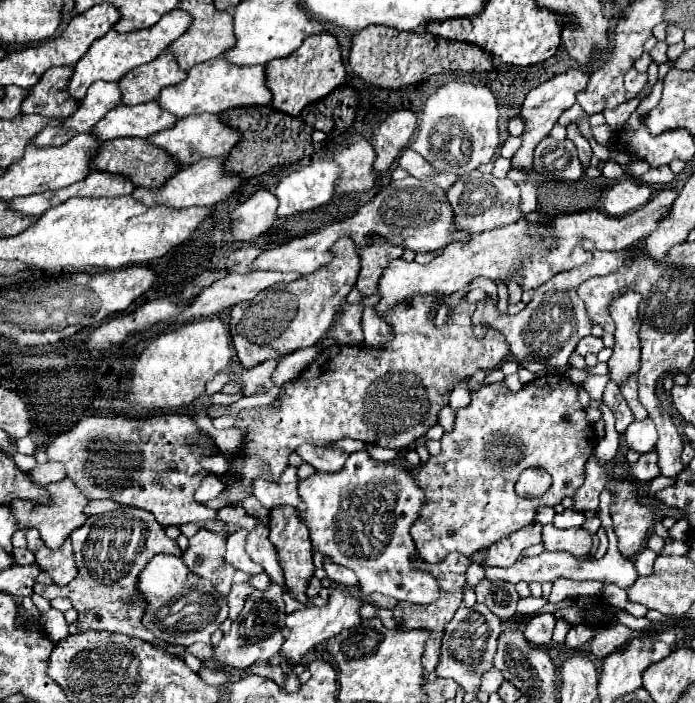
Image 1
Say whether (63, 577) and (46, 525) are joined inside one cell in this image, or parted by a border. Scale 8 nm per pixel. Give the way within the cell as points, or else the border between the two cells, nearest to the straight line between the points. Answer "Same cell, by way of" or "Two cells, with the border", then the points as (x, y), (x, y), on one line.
Two cells, with the border (26, 531), (29, 527), (34, 527), (40, 533), (44, 544), (53, 549), (62, 547), (62, 544), (69, 539)

